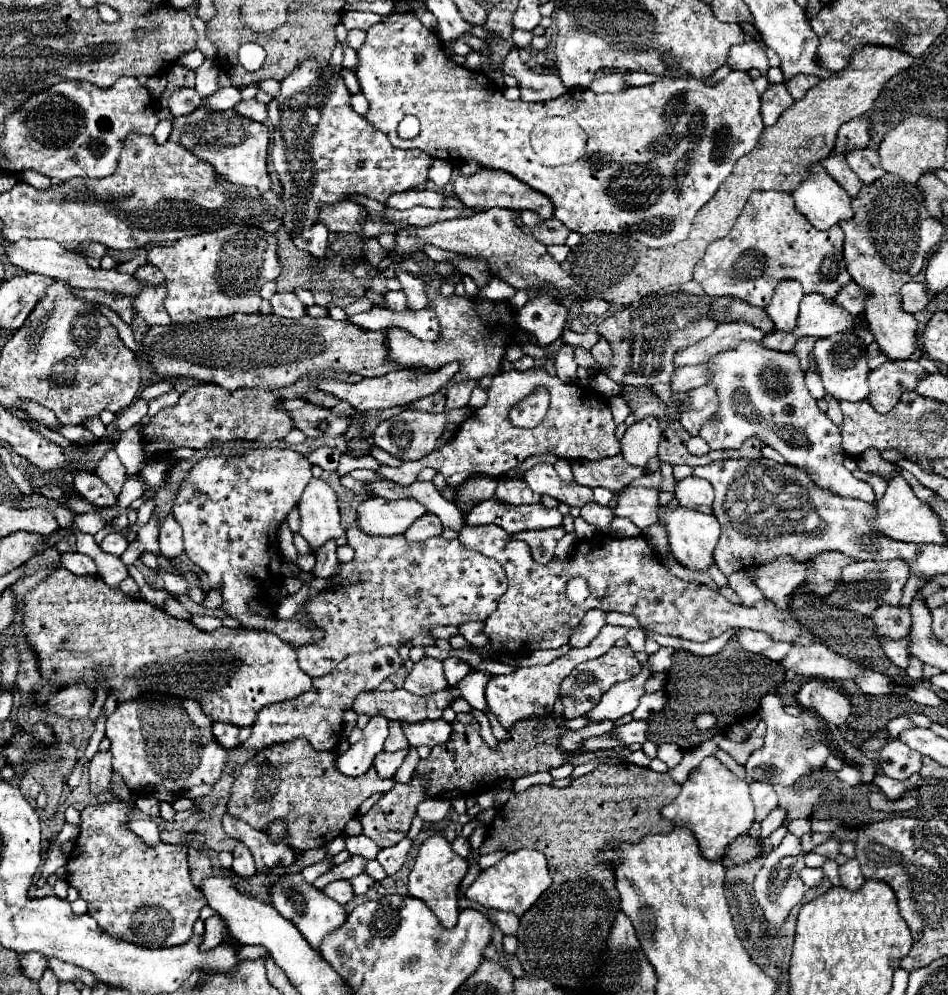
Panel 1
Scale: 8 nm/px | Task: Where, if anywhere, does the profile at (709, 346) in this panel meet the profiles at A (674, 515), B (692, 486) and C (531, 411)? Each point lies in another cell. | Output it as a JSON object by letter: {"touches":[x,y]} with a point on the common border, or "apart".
{"A":"apart","B":"apart","C":"apart"}

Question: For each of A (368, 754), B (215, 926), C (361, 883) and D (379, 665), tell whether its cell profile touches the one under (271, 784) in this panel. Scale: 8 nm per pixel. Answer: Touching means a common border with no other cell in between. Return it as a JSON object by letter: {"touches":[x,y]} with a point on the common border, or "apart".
{"A":{"touches":[352,776]},"B":"apart","C":"apart","D":{"touches":[297,738]}}

